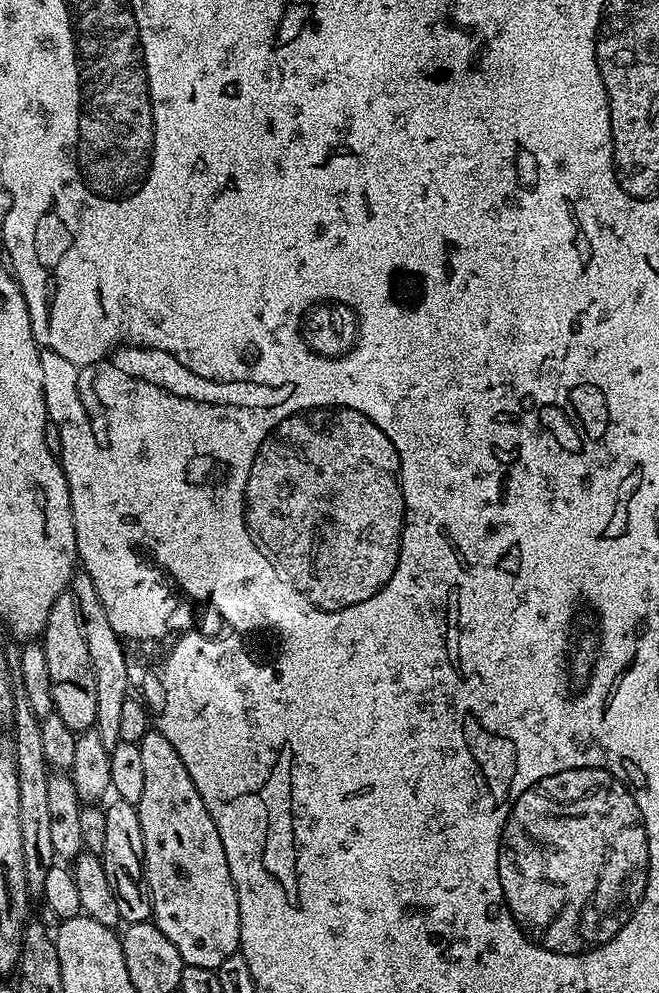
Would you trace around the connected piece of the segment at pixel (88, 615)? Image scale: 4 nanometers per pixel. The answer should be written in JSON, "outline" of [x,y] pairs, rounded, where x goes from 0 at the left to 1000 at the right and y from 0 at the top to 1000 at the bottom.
{"outline":[[[124,574],[109,577],[106,595],[118,610],[121,619],[121,636],[131,642],[131,659],[137,659],[137,671],[143,675],[143,703],[146,704],[146,727],[143,736],[149,743],[155,743],[155,751],[165,755],[184,748],[179,730],[185,723],[185,707],[197,703],[197,690],[194,687],[194,672],[188,650],[173,638],[167,624],[155,606],[149,602],[149,594],[143,594],[143,586]]]}

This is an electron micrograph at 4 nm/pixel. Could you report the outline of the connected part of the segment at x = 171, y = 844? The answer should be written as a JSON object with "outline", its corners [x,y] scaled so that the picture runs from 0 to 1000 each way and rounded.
{"outline":[[[235,735],[220,737],[215,744],[212,744],[211,750],[212,758],[215,759],[215,804],[211,810],[206,811],[206,818],[212,821],[212,831],[215,832],[219,884],[225,901],[231,908],[231,926],[235,930],[237,936],[261,950],[264,957],[270,957],[270,961],[278,965],[284,974],[331,976],[337,973],[337,969],[343,969],[343,965],[360,962],[364,958],[361,900],[358,899],[355,888],[349,884],[349,872],[343,868],[343,856],[337,856],[337,844],[331,840],[331,836],[325,832],[325,828],[319,824],[319,820],[313,816],[307,804],[294,792],[288,779],[282,779],[282,771],[276,767],[276,763],[270,763],[270,755],[264,755],[264,751],[258,751],[258,747],[252,747],[252,743],[246,738]]]}

